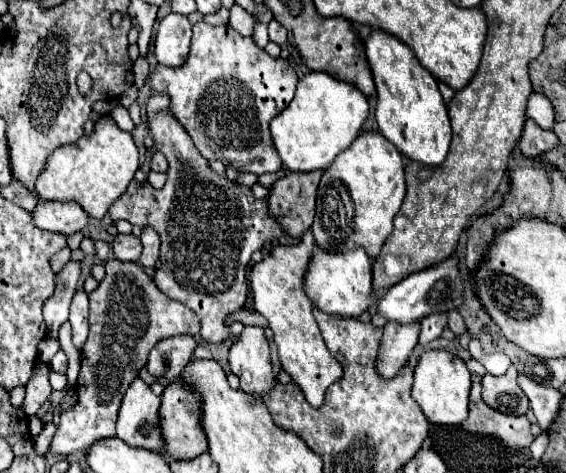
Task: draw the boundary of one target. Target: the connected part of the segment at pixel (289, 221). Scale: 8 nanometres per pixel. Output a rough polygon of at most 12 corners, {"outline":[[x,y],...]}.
{"outline":[[323,170],[271,186],[269,212],[293,238],[311,228]]}

